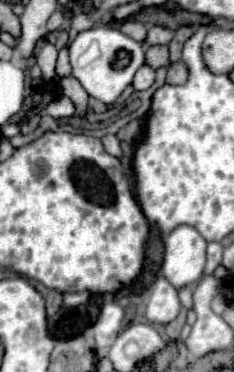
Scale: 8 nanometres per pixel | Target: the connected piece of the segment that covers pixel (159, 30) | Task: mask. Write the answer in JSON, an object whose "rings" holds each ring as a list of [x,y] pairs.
{"rings":[[[152,26],[144,44],[168,44],[172,38],[174,38],[174,30],[168,30],[164,26]]]}

